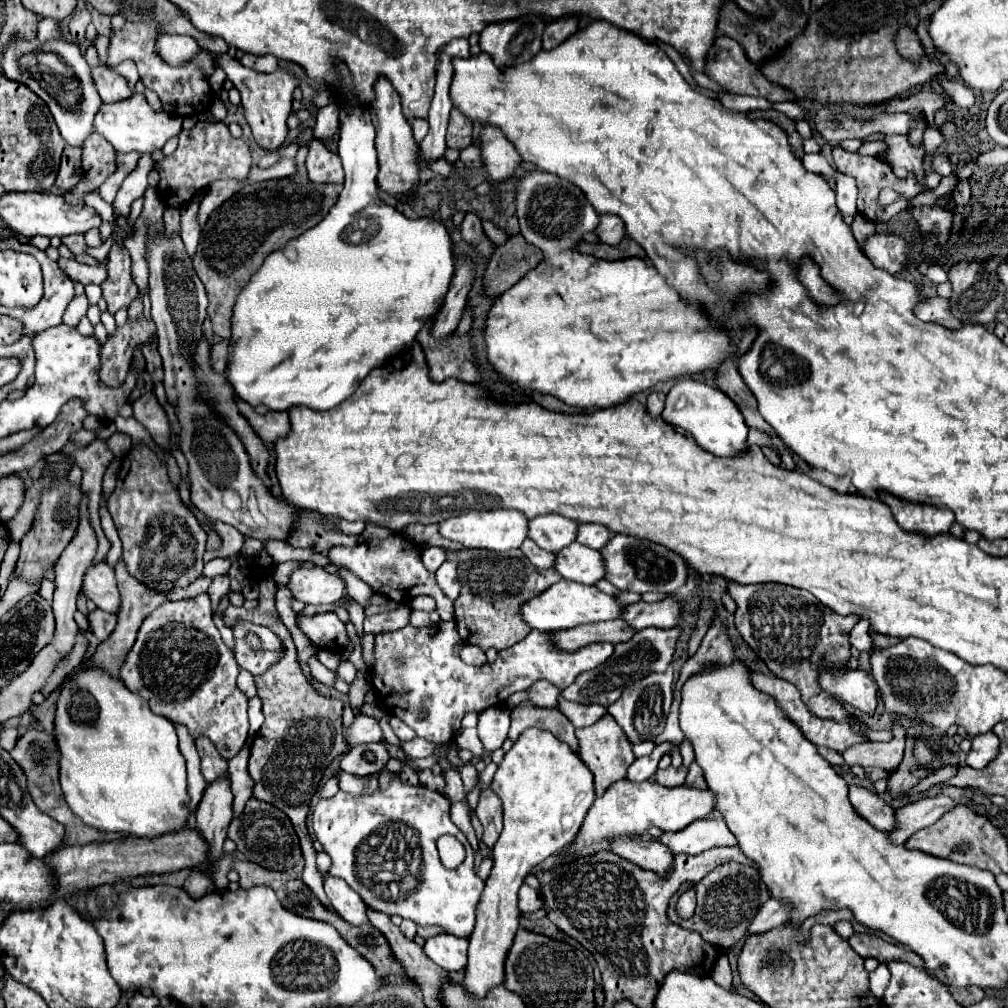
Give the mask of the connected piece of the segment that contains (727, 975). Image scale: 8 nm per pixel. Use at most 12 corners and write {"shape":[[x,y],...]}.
{"shape":[[721,954],[710,977],[719,986],[730,990],[732,971],[728,958]]}

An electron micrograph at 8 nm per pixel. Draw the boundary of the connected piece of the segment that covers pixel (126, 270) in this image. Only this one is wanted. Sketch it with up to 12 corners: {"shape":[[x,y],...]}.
{"shape":[[121,246],[109,250],[109,276],[101,284],[115,314],[139,294],[131,258]]}

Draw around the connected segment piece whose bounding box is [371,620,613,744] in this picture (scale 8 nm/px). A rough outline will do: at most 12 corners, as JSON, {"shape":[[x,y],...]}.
{"shape":[[453,620],[375,636],[377,702],[435,744],[613,654],[549,632],[467,666]]}

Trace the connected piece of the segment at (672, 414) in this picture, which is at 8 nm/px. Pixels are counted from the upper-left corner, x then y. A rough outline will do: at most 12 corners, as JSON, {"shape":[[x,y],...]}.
{"shape":[[691,378],[661,416],[715,456],[749,450],[739,408]]}

